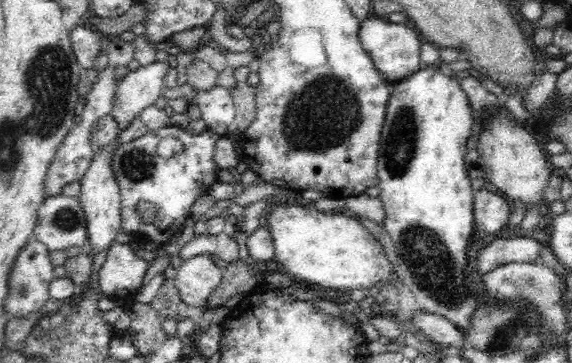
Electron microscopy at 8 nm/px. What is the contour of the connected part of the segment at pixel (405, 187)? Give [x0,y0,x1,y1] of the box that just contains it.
[377,64,486,333]

